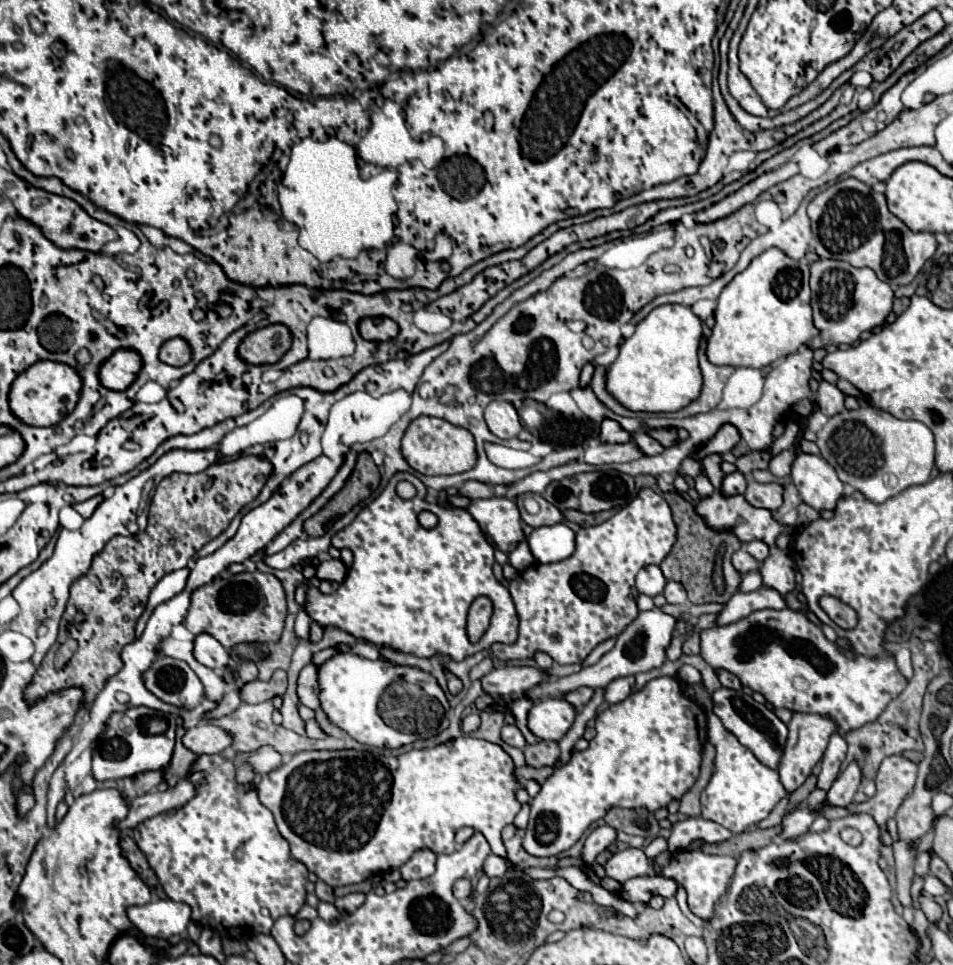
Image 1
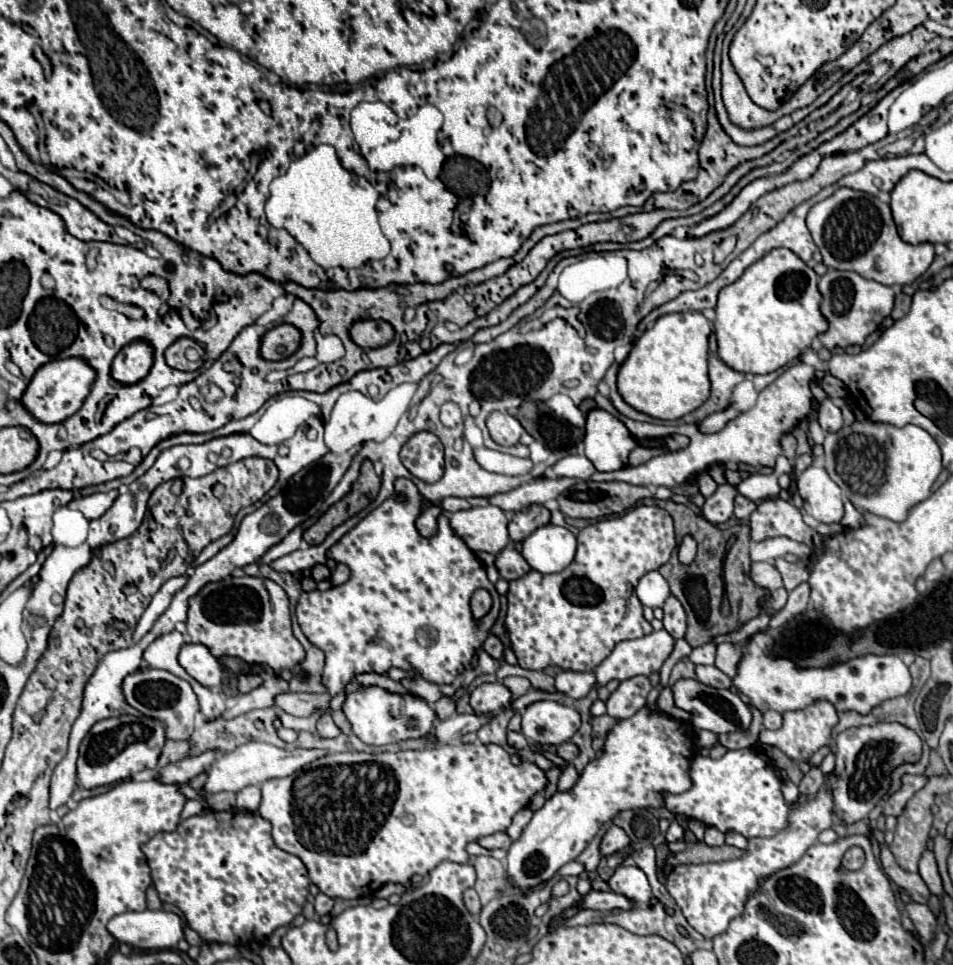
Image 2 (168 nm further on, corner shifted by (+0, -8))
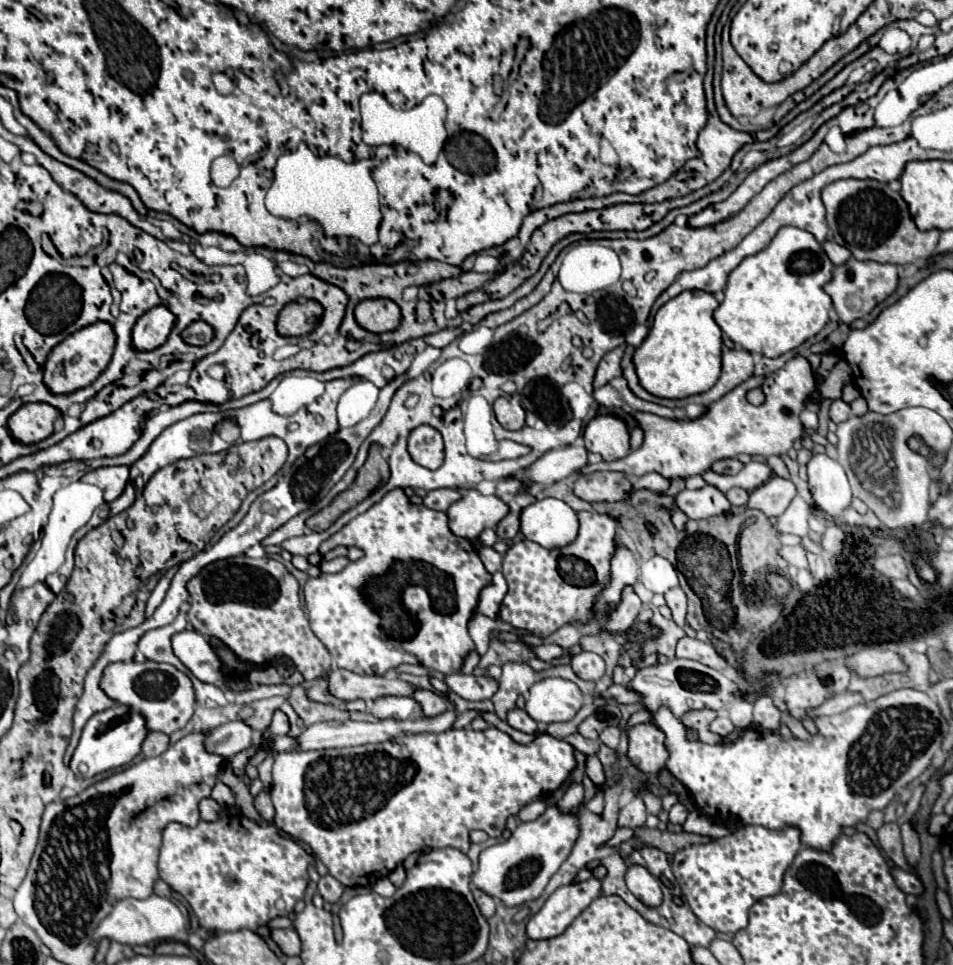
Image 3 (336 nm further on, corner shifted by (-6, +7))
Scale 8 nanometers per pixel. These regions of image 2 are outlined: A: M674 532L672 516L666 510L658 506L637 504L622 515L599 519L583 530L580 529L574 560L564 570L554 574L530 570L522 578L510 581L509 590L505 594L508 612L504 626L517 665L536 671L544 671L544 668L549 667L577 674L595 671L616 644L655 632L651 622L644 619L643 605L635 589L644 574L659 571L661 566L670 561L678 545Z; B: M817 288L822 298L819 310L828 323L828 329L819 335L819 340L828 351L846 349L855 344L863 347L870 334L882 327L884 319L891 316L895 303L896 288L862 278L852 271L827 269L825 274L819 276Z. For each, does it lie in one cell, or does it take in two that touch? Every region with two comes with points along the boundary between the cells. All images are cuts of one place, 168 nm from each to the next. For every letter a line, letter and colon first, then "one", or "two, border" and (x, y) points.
A: one
B: one

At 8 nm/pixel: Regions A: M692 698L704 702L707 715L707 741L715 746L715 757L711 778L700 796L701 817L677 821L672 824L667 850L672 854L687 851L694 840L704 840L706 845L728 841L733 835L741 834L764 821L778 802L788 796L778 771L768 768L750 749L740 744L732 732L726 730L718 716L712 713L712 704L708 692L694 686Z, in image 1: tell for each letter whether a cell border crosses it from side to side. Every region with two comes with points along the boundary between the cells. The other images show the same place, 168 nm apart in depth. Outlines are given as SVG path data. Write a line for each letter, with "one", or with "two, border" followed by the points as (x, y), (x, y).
A: two, border (700, 817), (720, 823), (732, 835)

